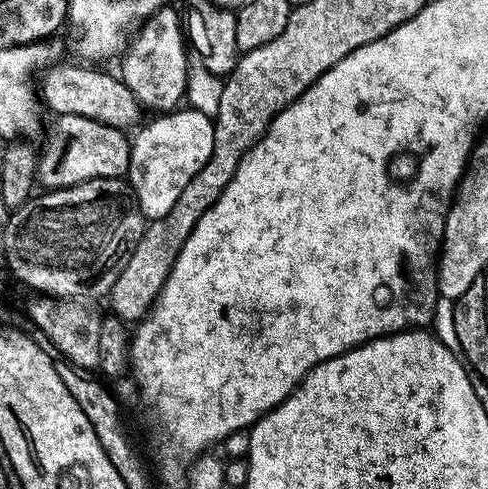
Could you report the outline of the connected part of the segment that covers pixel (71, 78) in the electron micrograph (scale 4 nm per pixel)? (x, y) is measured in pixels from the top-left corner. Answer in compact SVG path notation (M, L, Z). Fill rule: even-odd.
M57 64L51 70L53 73L41 85L40 82L38 85L43 104L47 108L49 105L53 109L53 114L65 113L66 115L86 116L123 131L131 130L141 124L142 106L136 100L134 91L130 91L130 87L126 87L126 83L119 76L113 75L111 77L110 74L103 73L100 70L103 68L100 67L64 64ZM83 67L88 69L83 69Z

